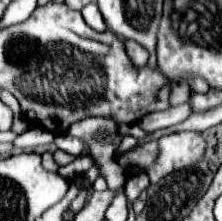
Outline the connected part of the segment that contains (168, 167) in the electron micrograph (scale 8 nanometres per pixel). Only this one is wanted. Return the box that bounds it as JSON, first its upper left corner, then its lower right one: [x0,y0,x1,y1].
[144,131,206,185]

